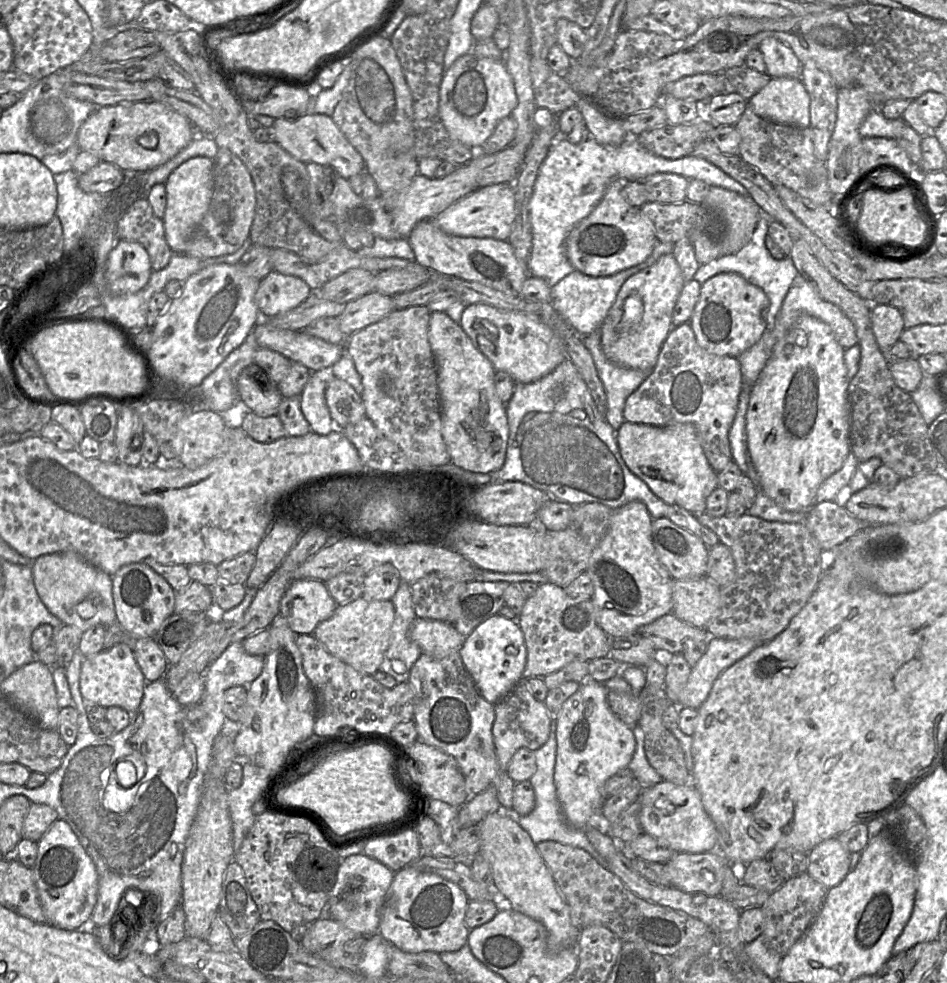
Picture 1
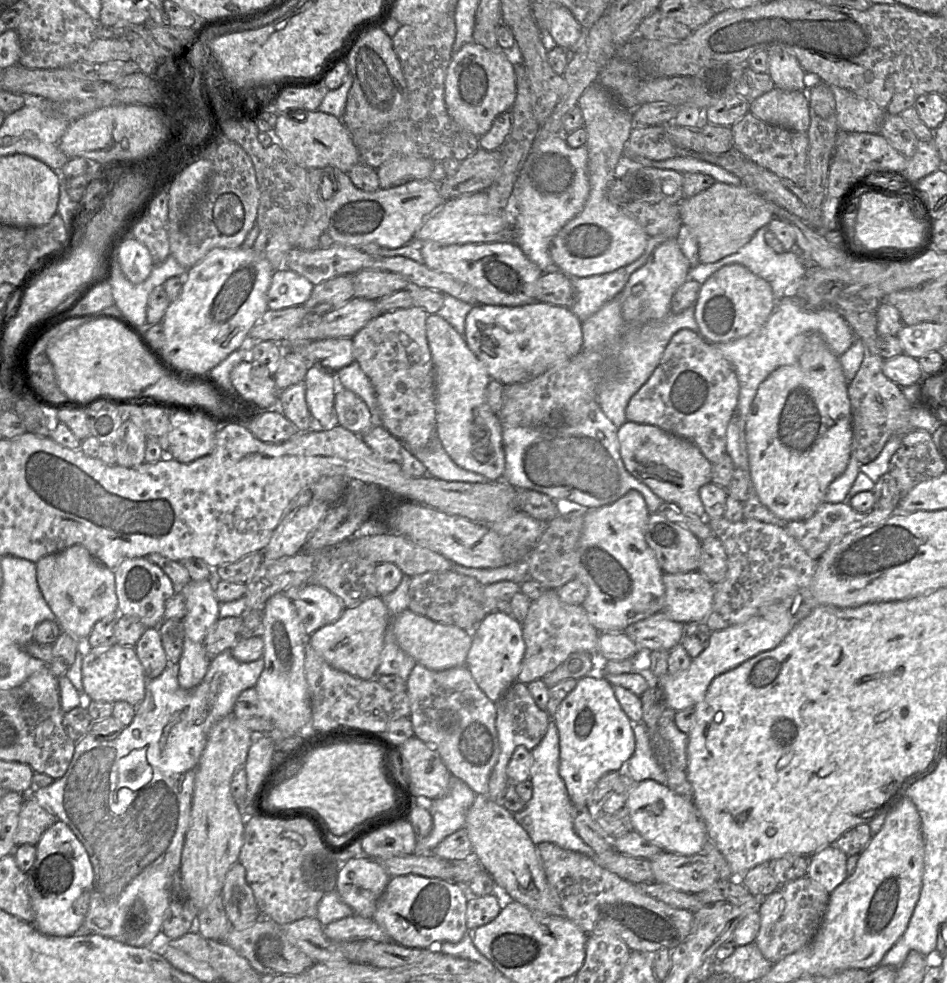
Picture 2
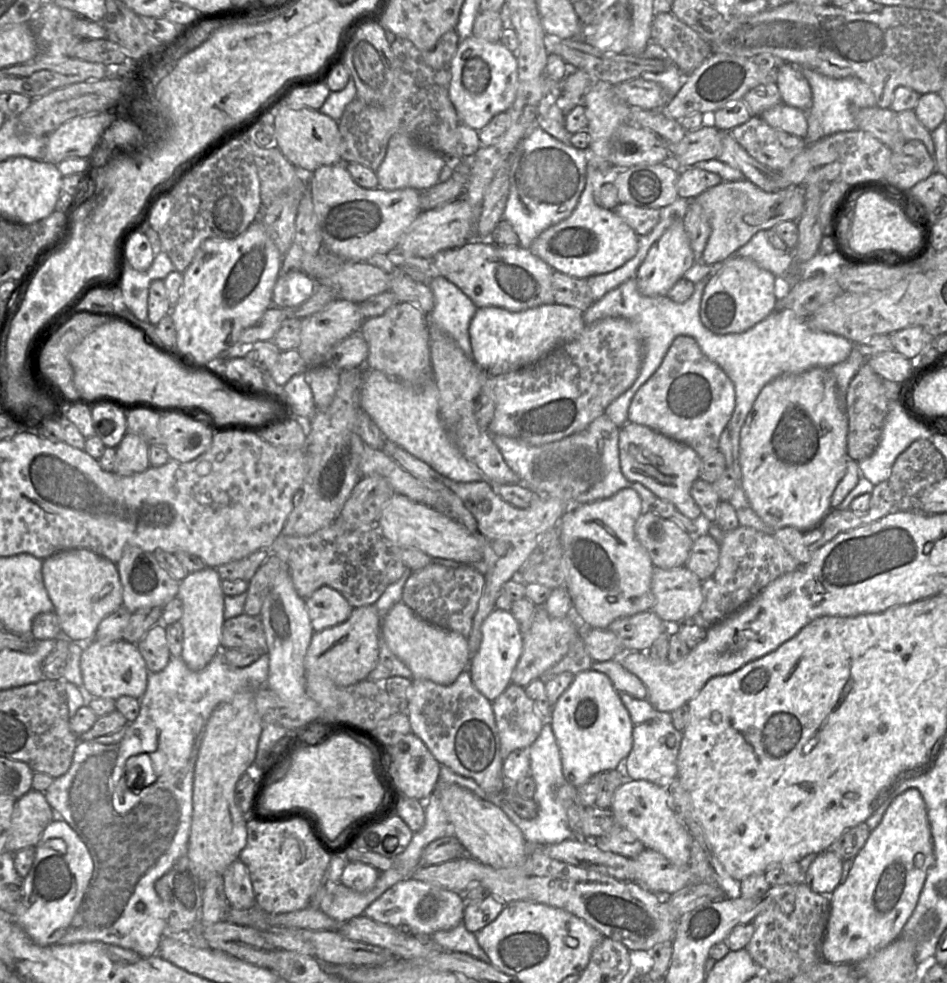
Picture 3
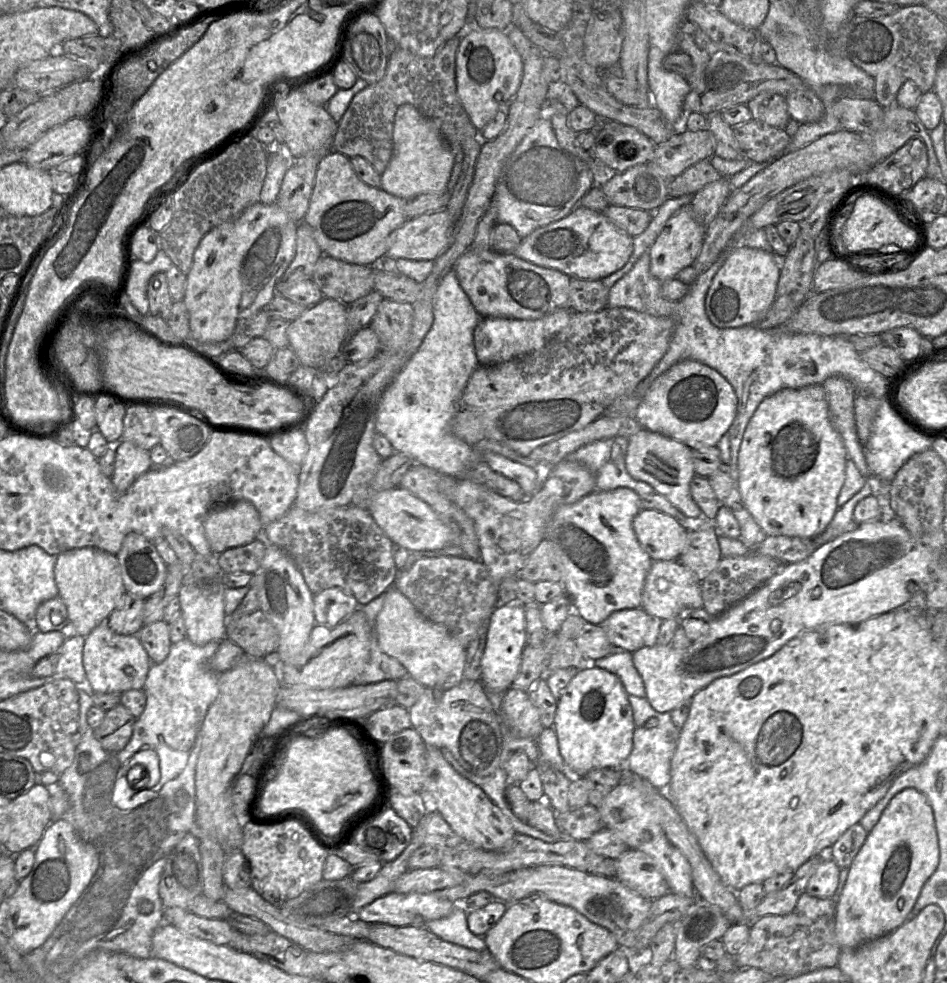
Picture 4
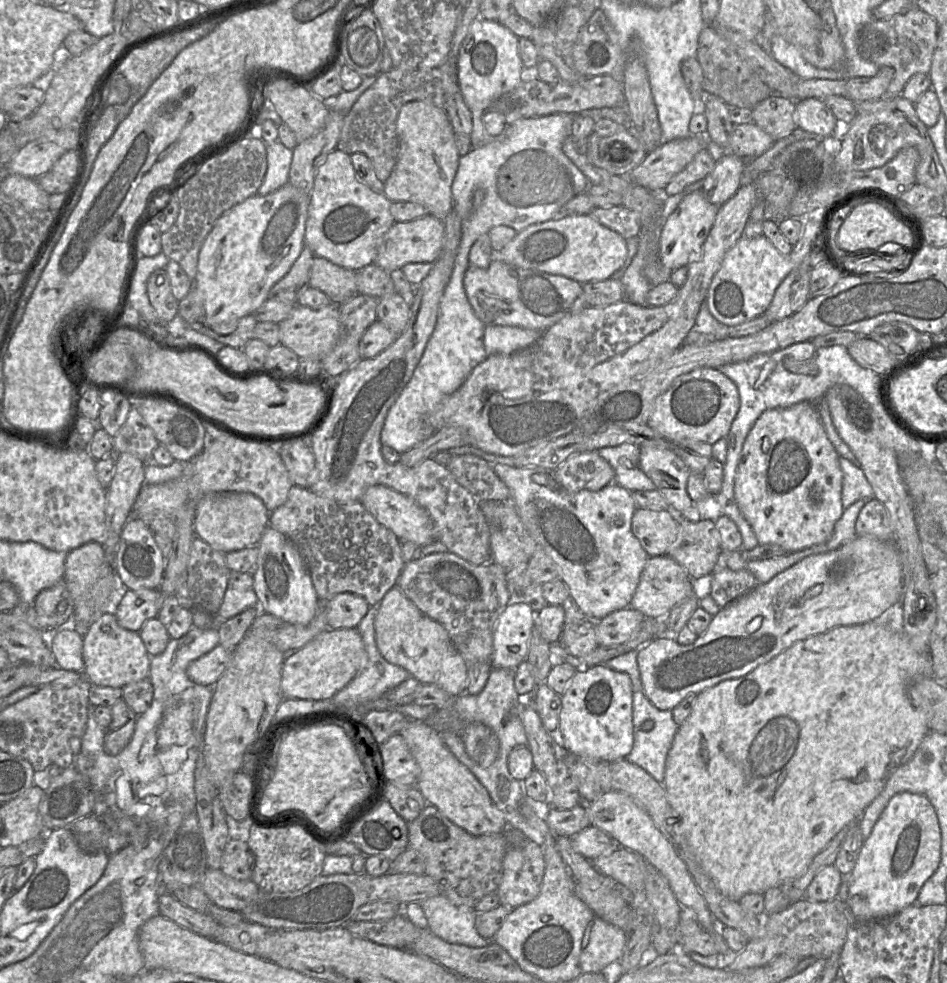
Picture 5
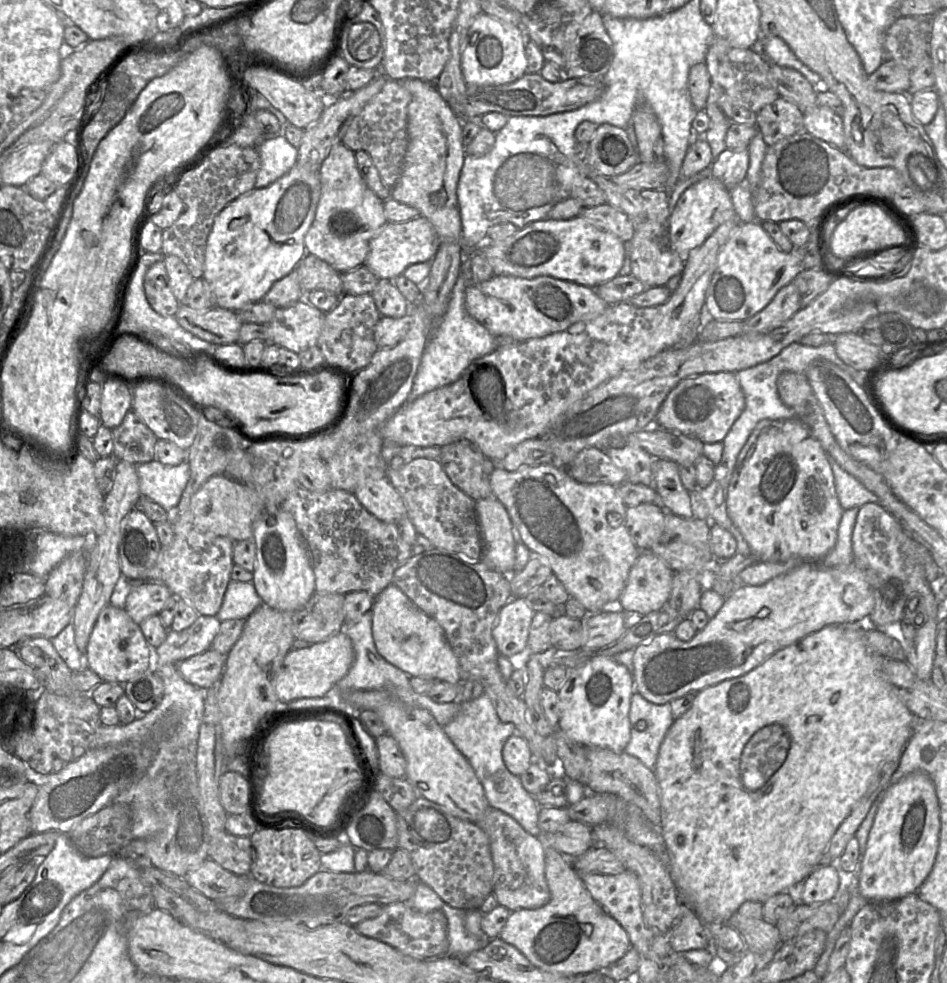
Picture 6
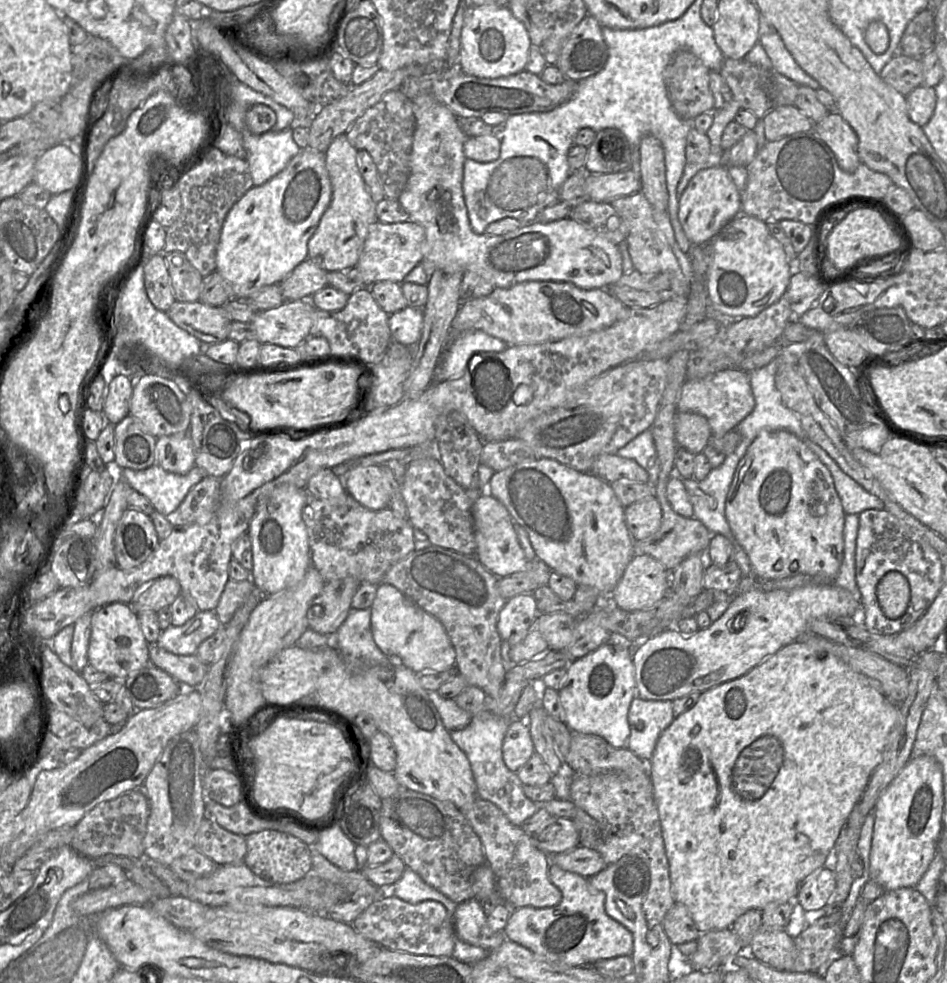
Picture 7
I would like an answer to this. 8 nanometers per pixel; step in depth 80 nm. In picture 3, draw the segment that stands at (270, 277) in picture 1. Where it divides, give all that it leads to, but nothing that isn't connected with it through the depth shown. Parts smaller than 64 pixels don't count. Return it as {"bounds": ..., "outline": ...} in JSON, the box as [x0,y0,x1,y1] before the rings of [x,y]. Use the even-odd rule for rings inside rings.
{"bounds":[272,271,316,307],"outline":[[[290,271],[278,277],[272,292],[275,307],[290,307],[302,304],[311,297],[316,281],[302,271]]]}

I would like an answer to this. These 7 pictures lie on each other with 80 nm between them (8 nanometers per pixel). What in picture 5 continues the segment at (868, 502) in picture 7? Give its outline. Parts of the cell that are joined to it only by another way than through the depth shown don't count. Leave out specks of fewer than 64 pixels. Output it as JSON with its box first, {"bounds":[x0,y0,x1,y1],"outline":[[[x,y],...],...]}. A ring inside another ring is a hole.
{"bounds":[839,456,875,510],"outline":[[[841,456],[839,463],[843,473],[841,501],[844,510],[861,499],[875,498],[873,488],[859,465]]]}

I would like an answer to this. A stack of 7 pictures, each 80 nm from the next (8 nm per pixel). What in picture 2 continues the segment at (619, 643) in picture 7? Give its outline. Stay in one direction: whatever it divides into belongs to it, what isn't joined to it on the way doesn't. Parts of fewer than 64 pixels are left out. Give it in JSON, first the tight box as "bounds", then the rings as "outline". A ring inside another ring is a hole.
{"bounds":[551,676,635,807],"outline":[[[585,676],[561,702],[551,718],[559,734],[559,774],[575,807],[586,807],[601,777],[617,772],[635,751],[632,721],[617,701],[613,686],[605,678]]]}

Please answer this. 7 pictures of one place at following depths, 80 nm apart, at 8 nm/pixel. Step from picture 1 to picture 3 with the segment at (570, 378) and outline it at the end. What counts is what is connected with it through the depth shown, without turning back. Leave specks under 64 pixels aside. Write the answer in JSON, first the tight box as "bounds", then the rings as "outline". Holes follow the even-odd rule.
{"bounds":[493,413,657,504],"outline":[[[604,413],[584,430],[540,446],[528,445],[504,435],[494,435],[493,440],[520,483],[534,490],[539,497],[550,496],[567,501],[574,499],[585,504],[608,499],[622,489],[631,488],[638,493],[642,502],[652,504],[657,497],[642,484],[628,480],[621,471],[619,430],[620,427]]]}

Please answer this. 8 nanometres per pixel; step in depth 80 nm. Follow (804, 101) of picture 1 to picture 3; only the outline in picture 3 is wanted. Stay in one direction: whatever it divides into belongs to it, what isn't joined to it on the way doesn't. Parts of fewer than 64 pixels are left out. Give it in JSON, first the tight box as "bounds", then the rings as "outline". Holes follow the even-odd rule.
{"bounds":[761,102,807,138],"outline":[[[781,102],[761,113],[769,125],[804,138],[807,134],[807,111]]]}

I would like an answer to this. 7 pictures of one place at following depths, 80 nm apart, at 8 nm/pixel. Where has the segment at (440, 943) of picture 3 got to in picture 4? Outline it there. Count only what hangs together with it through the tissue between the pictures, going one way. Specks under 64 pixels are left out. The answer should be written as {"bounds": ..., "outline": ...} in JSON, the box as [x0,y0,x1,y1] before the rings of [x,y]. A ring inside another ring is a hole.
{"bounds":[426,905,486,951],"outline":[[[457,905],[448,916],[427,922],[426,928],[443,941],[484,951],[486,944],[483,937],[474,935],[468,929],[467,913],[463,905]]]}

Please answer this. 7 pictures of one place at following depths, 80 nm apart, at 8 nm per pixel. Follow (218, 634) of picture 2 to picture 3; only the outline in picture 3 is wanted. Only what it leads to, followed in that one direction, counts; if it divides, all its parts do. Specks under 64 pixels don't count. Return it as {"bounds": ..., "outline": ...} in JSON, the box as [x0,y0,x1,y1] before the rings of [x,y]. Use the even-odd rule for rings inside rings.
{"bounds":[221,614,267,653],"outline":[[[247,614],[226,619],[222,627],[221,649],[241,648],[267,653],[267,643],[260,617]]]}

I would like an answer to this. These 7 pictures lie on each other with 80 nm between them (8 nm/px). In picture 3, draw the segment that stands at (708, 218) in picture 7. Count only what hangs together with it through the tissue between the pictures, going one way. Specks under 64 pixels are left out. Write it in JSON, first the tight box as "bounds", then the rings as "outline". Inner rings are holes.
{"bounds":[635,220,696,296],"outline":[[[683,220],[674,222],[651,247],[644,262],[639,266],[635,279],[637,288],[645,296],[667,296],[669,290],[684,277],[696,262]]]}

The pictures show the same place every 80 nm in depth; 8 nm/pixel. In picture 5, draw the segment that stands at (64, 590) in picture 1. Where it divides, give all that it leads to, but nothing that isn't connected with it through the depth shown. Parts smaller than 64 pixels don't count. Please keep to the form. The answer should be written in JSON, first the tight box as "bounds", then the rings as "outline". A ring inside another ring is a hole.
{"bounds":[63,542,124,630],"outline":[[[89,542],[68,552],[65,560],[63,581],[74,601],[73,622],[80,630],[86,630],[104,612],[114,613],[117,599],[124,586],[113,563],[107,558],[103,545]]]}

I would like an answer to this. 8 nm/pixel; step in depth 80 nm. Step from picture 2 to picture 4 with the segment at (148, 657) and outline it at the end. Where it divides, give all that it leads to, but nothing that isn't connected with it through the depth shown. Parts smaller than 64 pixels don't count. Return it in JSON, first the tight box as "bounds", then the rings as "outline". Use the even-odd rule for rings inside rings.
{"bounds":[138,620,171,664],"outline":[[[160,620],[143,625],[138,637],[151,660],[151,664],[158,664],[166,659],[171,647],[169,629],[166,622]]]}

